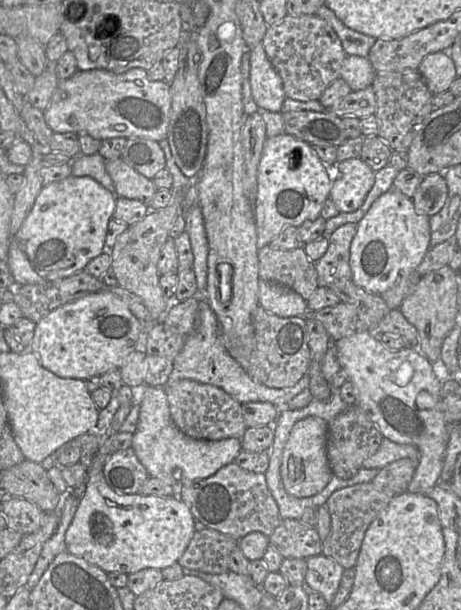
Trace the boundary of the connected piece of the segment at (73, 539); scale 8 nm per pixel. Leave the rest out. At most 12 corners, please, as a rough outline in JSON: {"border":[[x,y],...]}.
{"border":[[103,469],[65,533],[106,573],[162,570],[196,531],[178,496],[116,493]]}

